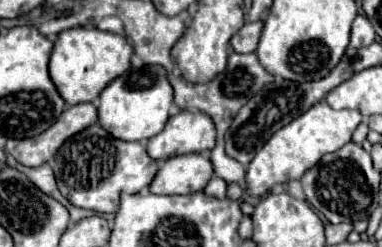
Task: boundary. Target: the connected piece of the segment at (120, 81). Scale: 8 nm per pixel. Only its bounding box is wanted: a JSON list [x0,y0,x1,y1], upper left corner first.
[99,65,173,141]

